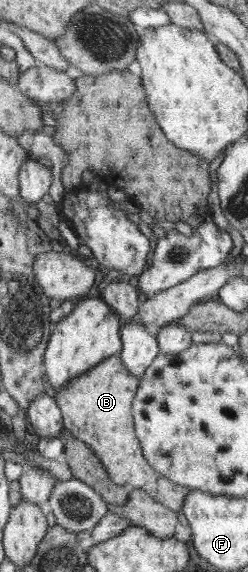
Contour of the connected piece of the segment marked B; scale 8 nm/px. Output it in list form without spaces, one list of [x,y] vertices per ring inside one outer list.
[[[117,353],[55,393],[62,410],[64,428],[71,432],[72,437],[83,440],[96,451],[113,482],[145,489],[157,502],[164,503],[174,511],[182,510],[191,489],[158,474],[145,458],[140,437],[136,433],[133,403],[139,388],[140,377],[125,366],[122,353]]]

